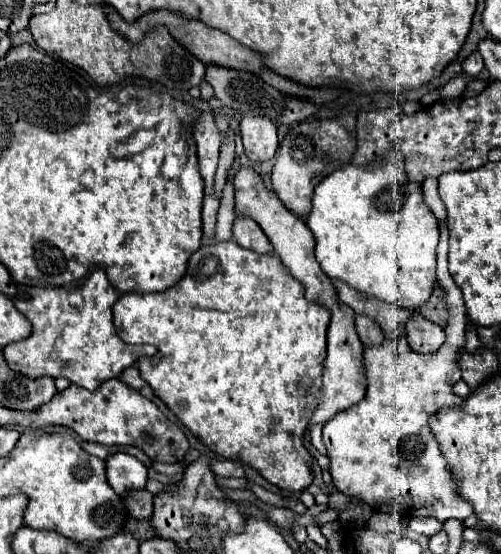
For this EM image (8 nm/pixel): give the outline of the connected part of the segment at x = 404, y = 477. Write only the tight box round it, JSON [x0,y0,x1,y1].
[323,221,473,521]

